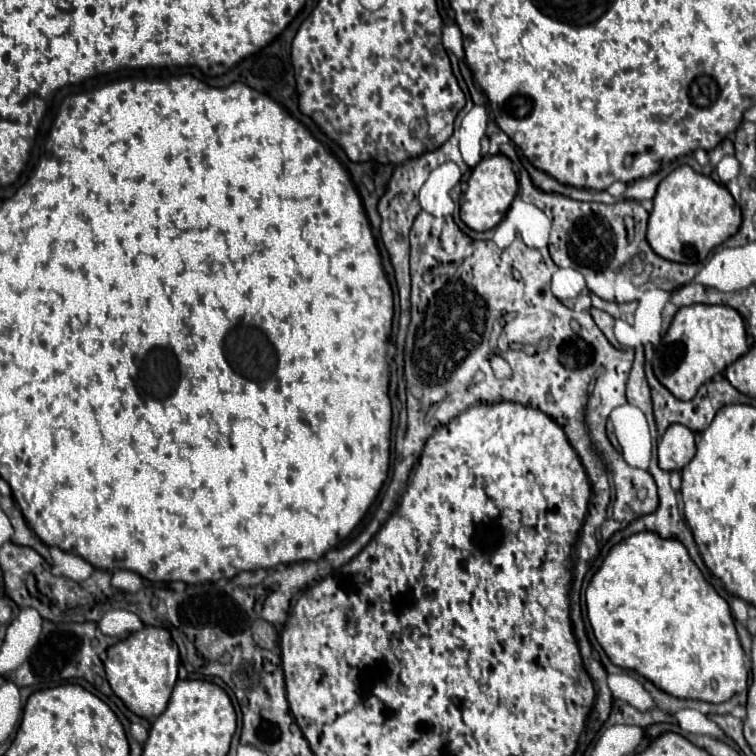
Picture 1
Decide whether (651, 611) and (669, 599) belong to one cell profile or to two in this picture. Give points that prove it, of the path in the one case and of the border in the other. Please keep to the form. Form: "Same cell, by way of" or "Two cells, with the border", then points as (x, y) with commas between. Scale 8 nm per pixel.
Same cell, by way of (661, 605)

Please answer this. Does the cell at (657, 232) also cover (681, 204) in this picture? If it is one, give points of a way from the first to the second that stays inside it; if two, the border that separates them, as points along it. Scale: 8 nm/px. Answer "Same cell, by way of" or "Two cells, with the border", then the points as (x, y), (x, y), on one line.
Same cell, by way of (671, 223), (675, 210)

